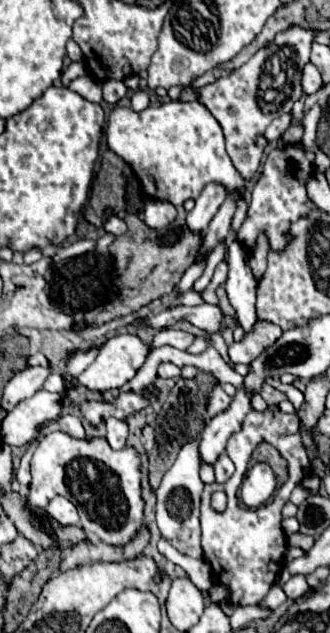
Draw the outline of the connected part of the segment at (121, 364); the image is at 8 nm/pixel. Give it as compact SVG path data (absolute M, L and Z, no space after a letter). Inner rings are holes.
M114 335L102 345L96 361L78 377L78 383L92 391L120 389L144 365L148 353L150 347L138 335Z

